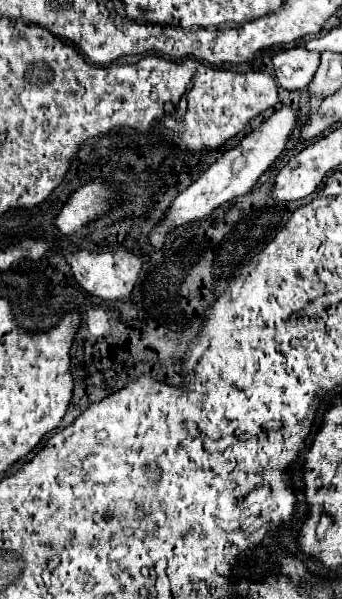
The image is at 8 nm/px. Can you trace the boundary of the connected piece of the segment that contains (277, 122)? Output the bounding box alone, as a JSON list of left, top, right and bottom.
[150,106,300,248]

